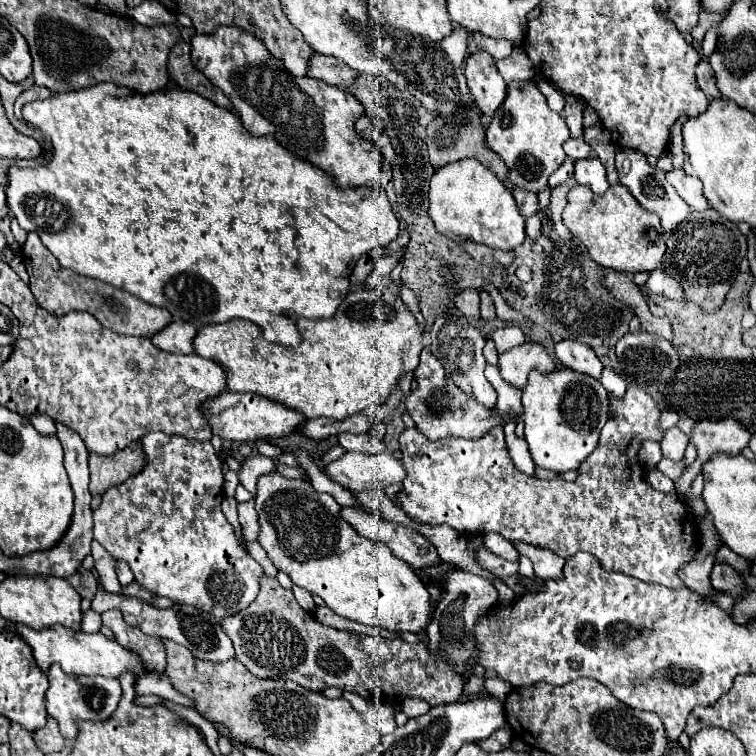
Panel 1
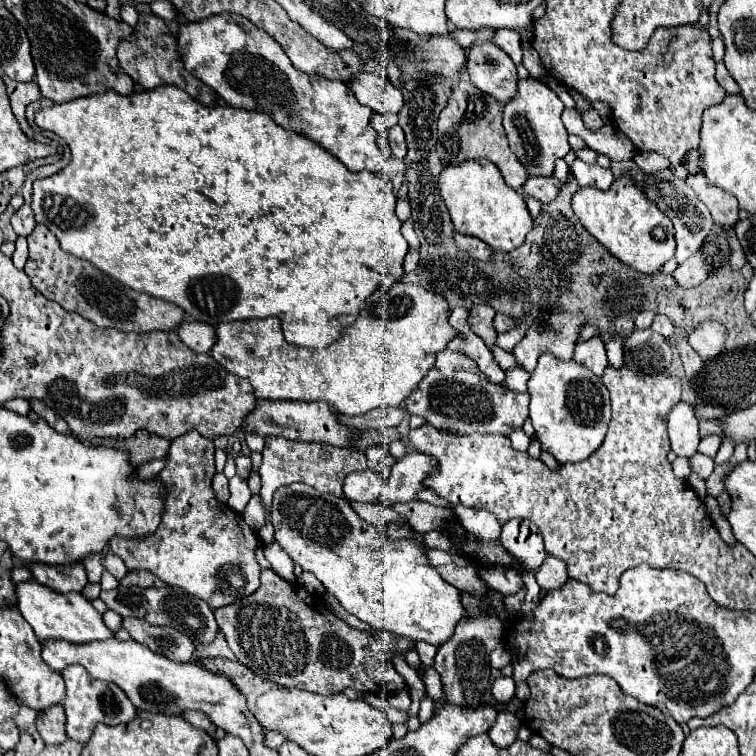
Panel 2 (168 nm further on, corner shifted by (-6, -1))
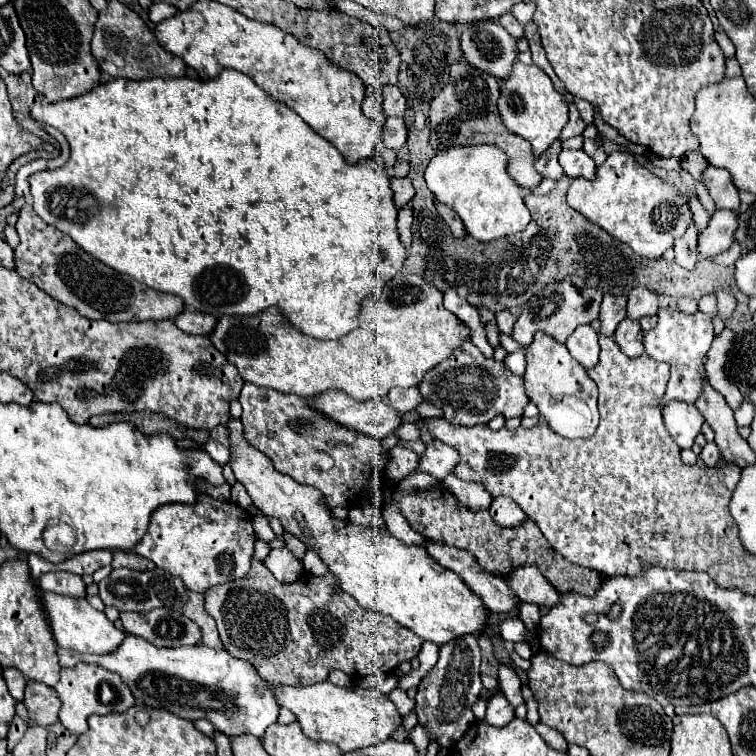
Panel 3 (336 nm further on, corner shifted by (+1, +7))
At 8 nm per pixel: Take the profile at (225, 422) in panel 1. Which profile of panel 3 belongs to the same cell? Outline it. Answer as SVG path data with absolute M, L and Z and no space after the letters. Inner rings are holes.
M329 390L311 400L311 406L335 422L367 434L375 440L383 440L401 426L401 412L395 412L383 398L353 400L345 392Z

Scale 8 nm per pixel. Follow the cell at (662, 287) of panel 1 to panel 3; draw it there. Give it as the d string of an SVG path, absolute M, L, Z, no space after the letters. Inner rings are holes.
M715 210L707 228L699 234L697 254L701 258L715 256L733 244L733 234L737 228L737 214L731 210Z

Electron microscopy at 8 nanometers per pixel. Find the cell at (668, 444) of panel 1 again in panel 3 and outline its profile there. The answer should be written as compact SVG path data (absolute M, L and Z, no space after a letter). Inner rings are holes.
M679 400L667 402L667 406L663 408L663 420L665 420L665 426L671 432L673 440L681 448L693 446L695 436L701 432L701 426L705 422L703 414L693 404L679 402Z

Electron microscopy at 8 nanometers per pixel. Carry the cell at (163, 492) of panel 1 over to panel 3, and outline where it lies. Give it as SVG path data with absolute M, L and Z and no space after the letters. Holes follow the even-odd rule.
M203 494L195 504L165 504L157 508L151 516L151 530L133 552L147 556L157 568L181 578L189 590L205 592L211 586L243 578L249 572L253 544L251 514L233 502L219 502Z

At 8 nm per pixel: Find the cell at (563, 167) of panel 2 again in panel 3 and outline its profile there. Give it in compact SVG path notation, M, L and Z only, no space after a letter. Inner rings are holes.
M574 103L568 105L569 107L569 122L565 125L561 131L561 141L567 140L571 137L581 135L584 131L586 124L580 118L580 114Z

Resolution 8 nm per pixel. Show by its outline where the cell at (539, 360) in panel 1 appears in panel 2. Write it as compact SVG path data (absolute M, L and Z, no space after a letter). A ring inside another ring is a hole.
M552 312L544 314L540 322L534 322L522 342L514 348L514 358L520 368L532 372L536 368L538 356L550 352L558 360L570 360L574 354L576 338L584 320L578 314Z

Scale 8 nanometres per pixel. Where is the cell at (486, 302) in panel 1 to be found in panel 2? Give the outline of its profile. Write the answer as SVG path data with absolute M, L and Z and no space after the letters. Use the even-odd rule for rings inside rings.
M502 312L496 314L496 318L494 318L494 328L496 328L496 332L506 332L506 330L510 330L510 328L514 328L514 326L516 326L516 322L514 322L510 316L506 316L506 314L502 314Z

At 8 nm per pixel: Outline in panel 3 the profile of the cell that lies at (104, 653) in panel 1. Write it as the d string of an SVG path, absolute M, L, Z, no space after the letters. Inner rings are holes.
M129 634L117 648L117 652L109 656L83 656L79 652L67 652L63 648L57 650L57 656L63 668L75 666L79 662L101 664L103 668L117 672L123 682L129 684L139 704L161 708L187 720L207 718L215 726L215 730L227 736L253 734L257 738L263 738L267 726L277 722L279 716L279 704L273 690L251 664L233 658L227 650L215 650L205 644L183 648L155 648L151 642Z

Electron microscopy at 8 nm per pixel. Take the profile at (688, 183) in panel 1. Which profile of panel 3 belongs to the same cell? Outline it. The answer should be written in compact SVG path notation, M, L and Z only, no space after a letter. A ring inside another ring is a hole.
M709 166L703 174L703 182L709 188L711 198L715 200L717 208L727 208L733 212L739 212L739 190L735 188L731 174L727 170Z

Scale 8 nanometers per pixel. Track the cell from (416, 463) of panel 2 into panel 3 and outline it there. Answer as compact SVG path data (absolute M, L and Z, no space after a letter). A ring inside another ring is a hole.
M431 440L425 456L419 460L419 470L443 480L455 470L455 464L459 464L459 452L455 452L449 444L441 444L441 440Z

